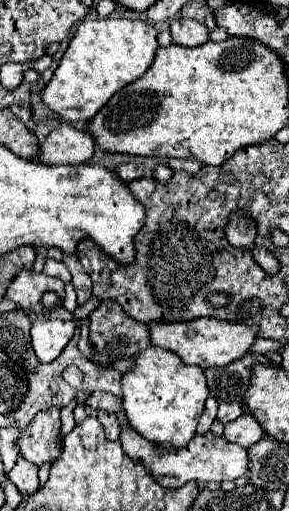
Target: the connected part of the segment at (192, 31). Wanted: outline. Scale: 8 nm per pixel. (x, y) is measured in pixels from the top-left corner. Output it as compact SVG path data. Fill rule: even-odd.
M179 16L169 24L169 32L175 44L179 46L201 46L209 40L209 32L203 24L199 24L195 18Z

